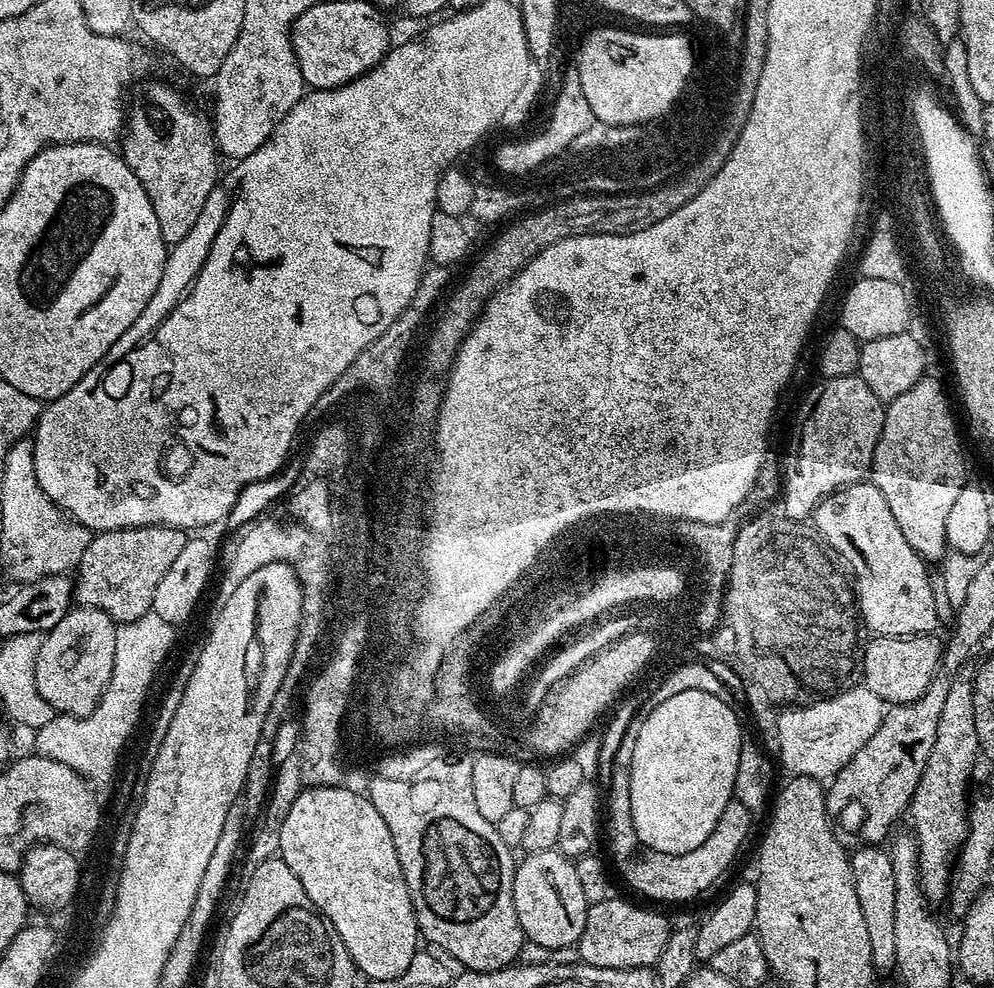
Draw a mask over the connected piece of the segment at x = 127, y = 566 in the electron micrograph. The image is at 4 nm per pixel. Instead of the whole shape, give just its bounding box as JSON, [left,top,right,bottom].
[74,525,187,625]

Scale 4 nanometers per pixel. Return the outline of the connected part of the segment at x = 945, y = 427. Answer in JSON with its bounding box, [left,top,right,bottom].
[870,374,966,561]

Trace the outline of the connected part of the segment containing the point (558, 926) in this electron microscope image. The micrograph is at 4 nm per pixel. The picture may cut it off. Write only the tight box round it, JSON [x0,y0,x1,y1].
[512,850,589,949]

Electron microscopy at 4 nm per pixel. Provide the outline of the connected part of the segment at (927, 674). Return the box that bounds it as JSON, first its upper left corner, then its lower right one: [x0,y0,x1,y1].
[862,634,942,705]

